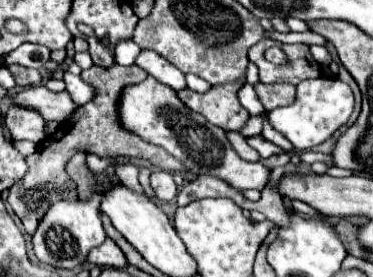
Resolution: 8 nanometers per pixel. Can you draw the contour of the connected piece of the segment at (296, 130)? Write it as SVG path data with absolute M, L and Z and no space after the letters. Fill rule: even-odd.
M315 78L315 80L303 80L297 86L295 102L283 108L275 108L269 112L269 122L275 130L287 136L287 140L297 150L311 150L313 146L325 142L339 126L343 126L353 112L353 92L351 88L341 82L339 78Z

